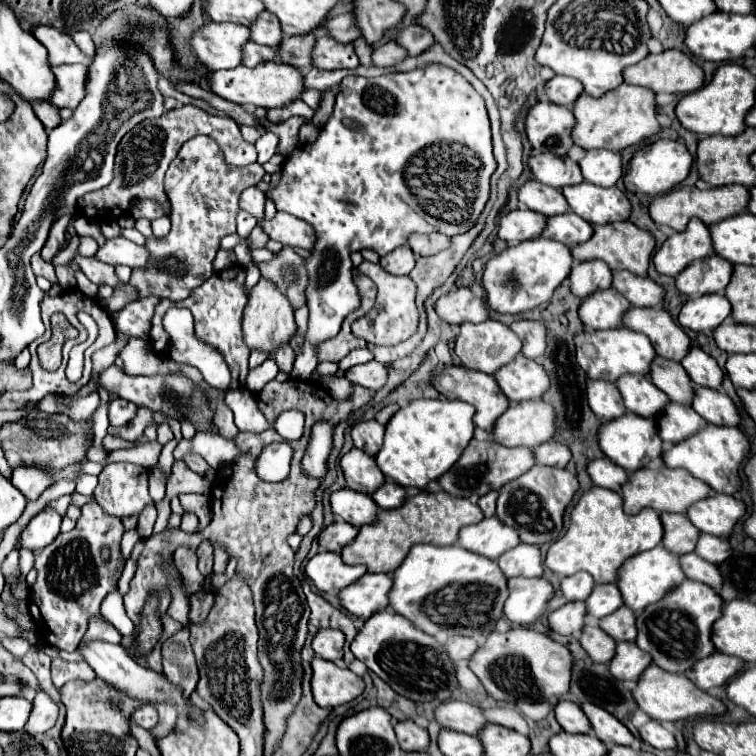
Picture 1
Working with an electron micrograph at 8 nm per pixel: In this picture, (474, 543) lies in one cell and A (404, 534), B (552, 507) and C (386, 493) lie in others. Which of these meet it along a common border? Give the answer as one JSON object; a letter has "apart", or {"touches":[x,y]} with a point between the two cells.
{"A":{"touches":[467,525]},"B":{"touches":[508,526]},"C":"apart"}

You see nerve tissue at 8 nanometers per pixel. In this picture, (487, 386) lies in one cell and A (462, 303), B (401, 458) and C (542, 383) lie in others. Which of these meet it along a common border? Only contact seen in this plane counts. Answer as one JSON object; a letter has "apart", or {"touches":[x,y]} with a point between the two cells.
{"A":"apart","B":{"touches":[471,406]},"C":{"touches":[500,388]}}

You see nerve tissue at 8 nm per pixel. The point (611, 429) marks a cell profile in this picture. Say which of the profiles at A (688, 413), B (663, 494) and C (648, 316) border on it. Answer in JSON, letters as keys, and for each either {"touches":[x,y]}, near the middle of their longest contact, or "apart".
{"A":{"touches":[657,433]},"B":{"touches":[638,469]},"C":"apart"}

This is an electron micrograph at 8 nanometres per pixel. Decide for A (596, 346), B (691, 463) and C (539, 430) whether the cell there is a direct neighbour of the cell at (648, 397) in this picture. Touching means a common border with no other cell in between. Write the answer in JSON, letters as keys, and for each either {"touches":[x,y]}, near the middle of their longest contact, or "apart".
{"A":{"touches":[630,373]},"B":"apart","C":"apart"}

